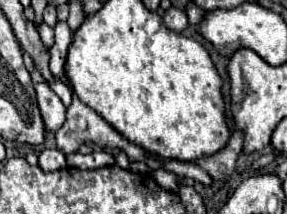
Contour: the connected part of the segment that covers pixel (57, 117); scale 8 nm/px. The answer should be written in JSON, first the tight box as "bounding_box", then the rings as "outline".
{"bounding_box":[34,84,66,130],"outline":[[[36,84],[34,88],[36,88],[36,98],[38,98],[38,108],[42,112],[44,128],[58,130],[66,116],[66,108],[64,108],[62,100],[50,90],[48,84]]]}

